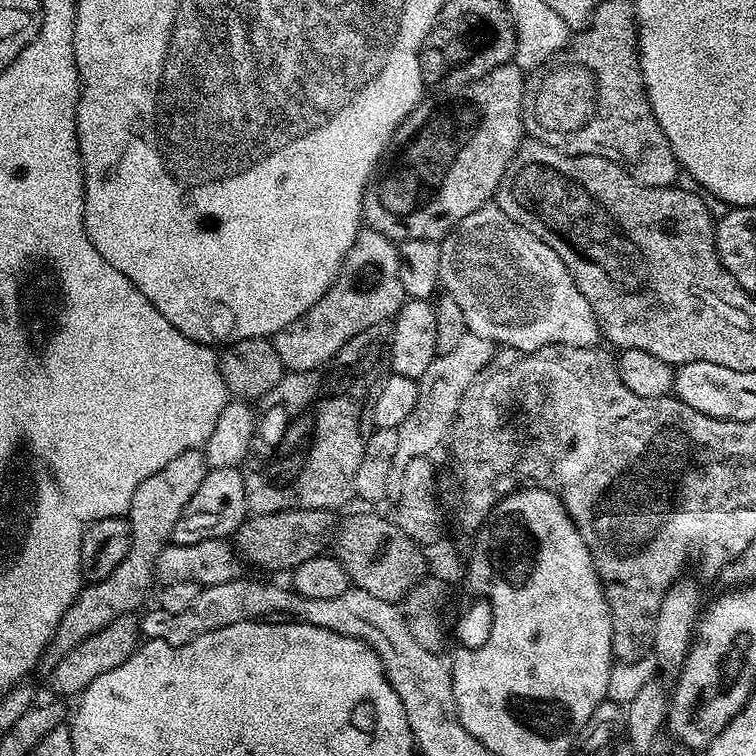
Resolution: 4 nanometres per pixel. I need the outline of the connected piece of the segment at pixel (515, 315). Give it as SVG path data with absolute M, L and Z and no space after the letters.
M489 202L474 210L474 214L466 214L466 218L439 241L439 245L440 283L443 291L458 302L470 332L497 346L505 344L508 348L516 348L517 353L533 352L551 344L590 348L601 339L594 310L590 310L590 302L582 298L582 290L578 290L562 258L558 258L546 242L534 238L530 230L513 222L495 203Z

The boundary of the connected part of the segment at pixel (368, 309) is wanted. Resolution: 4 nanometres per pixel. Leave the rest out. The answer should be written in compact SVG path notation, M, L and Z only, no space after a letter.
M367 226L361 227L354 238L354 246L350 246L342 262L336 281L326 294L322 294L306 314L294 318L290 326L278 330L271 337L284 369L309 372L321 368L332 361L334 354L338 354L354 334L362 334L362 330L370 330L370 326L388 324L395 317L406 299L402 282L398 279L397 247L397 241L386 238L386 234L378 234L378 230Z

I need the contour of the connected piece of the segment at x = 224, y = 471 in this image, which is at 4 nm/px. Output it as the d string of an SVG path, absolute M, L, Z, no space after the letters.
M209 468L206 478L202 478L202 486L198 486L198 490L194 490L194 495L190 497L190 502L186 502L186 510L178 514L171 543L193 544L231 537L249 515L243 471L240 468Z

